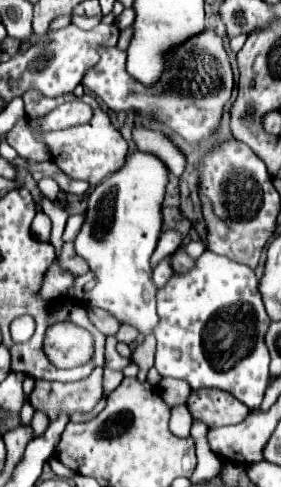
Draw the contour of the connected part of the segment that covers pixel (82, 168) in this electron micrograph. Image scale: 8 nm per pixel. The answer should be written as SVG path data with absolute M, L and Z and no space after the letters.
M84 96L82 100L86 100L86 104L92 106L92 110L94 110L92 120L86 124L68 128L68 130L44 134L44 142L48 142L48 148L52 150L52 160L56 160L56 164L60 166L60 170L64 174L68 174L74 180L86 180L92 186L96 186L108 174L114 174L124 166L126 154L128 154L128 144L120 136L120 132L112 126L108 114L100 110L98 102L92 96L88 96L88 98Z

